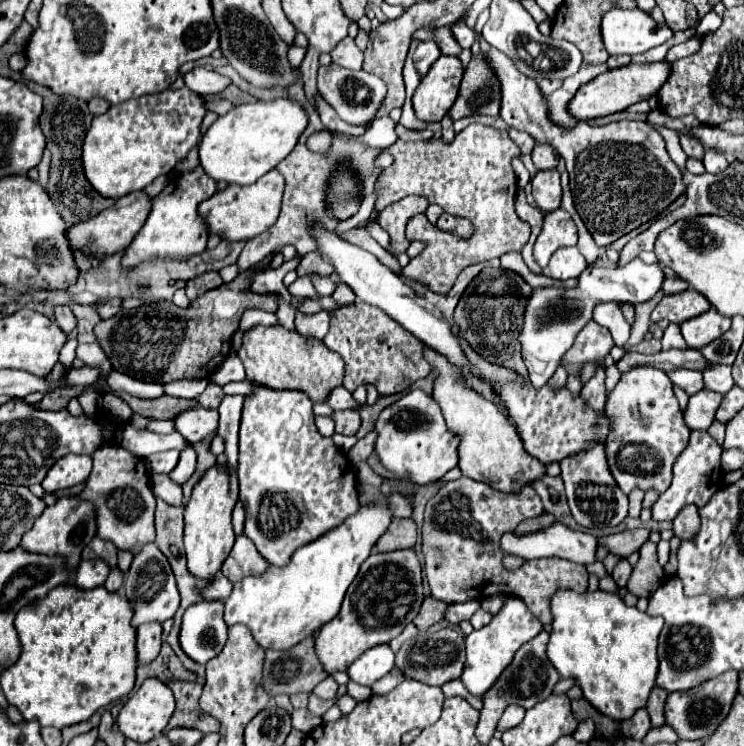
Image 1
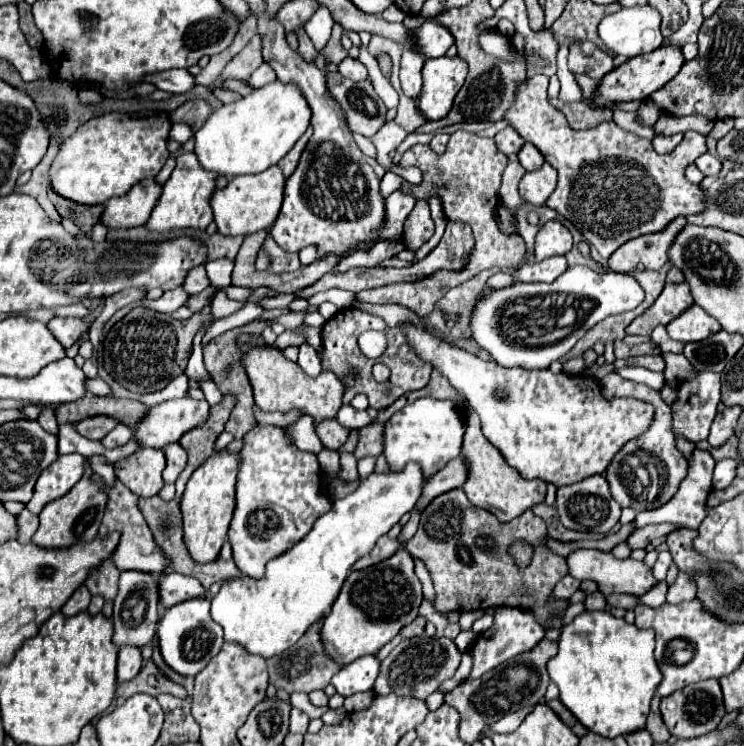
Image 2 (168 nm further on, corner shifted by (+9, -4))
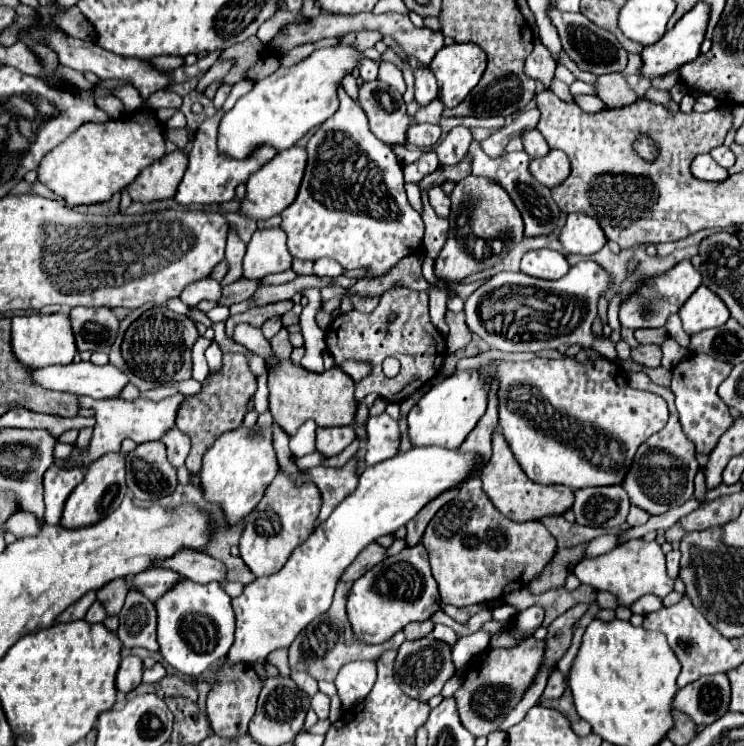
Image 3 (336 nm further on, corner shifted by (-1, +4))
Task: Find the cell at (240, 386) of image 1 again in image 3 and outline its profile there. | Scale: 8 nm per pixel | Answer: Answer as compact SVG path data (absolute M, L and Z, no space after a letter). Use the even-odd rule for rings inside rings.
M191 378L186 381L178 383L178 391L184 395L194 395L198 393L202 388L202 383Z

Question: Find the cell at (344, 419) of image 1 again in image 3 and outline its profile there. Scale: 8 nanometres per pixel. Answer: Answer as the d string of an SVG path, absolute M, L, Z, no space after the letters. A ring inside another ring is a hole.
M350 425L346 427L320 427L316 431L316 449L326 457L338 455L356 439L356 433Z

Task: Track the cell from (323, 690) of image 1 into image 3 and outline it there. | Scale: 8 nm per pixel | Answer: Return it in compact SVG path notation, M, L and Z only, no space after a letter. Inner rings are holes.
M316 693L312 697L312 709L316 711L318 719L326 719L328 711L330 711L330 697L324 695L324 693Z

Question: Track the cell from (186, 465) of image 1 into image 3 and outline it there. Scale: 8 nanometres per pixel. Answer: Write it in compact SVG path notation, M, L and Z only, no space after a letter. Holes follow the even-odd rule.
M172 427L172 431L168 431L168 435L164 435L162 443L168 447L168 461L172 463L174 469L182 467L188 451L190 451L190 439L188 435L184 435L178 427Z

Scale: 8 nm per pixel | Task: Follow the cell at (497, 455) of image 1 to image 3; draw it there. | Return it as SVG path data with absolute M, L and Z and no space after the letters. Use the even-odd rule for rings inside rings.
M498 429L492 435L492 447L494 447L494 453L492 453L490 461L484 465L480 479L482 479L484 493L488 495L488 499L494 503L494 507L502 515L506 515L512 521L522 523L528 519L540 519L544 515L564 513L566 509L572 507L572 495L574 495L572 489L568 489L564 485L540 485L526 477L526 473L514 459L504 435Z

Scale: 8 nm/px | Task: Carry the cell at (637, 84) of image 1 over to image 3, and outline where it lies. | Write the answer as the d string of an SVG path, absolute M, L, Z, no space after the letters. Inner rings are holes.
M700 1L698 5L694 5L694 9L690 9L676 25L672 31L666 31L666 35L654 43L642 49L642 77L648 79L658 79L670 71L676 71L678 67L682 67L688 61L694 61L700 55L700 45L706 33L706 25L708 25L708 5L704 1Z

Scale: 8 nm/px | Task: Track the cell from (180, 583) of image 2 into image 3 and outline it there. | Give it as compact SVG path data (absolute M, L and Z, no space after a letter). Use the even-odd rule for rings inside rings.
M150 567L142 573L138 573L130 583L134 587L138 587L148 599L160 599L160 595L164 595L164 591L170 591L178 581L182 581L186 577L178 575L176 571L168 571L162 567Z

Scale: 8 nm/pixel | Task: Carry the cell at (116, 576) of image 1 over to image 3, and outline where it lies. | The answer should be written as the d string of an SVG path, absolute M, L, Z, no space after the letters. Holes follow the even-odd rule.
M96 601L96 603L88 609L88 613L86 613L84 619L86 619L88 623L102 623L102 621L106 619L106 611L104 611L102 607L104 607L104 605L102 605L100 601Z

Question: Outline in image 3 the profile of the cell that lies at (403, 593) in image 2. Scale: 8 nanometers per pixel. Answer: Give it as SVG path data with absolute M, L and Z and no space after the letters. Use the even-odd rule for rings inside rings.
M422 543L402 549L398 555L384 559L384 563L378 563L360 579L356 579L346 605L354 637L366 645L384 643L408 623L424 621L438 609L440 595L436 581L430 573L428 553Z

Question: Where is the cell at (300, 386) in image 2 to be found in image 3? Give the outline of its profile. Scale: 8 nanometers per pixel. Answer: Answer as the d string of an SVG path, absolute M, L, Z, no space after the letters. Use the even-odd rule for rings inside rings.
M278 359L278 363L268 371L268 389L270 413L288 435L294 435L308 419L316 419L318 427L342 427L352 425L354 421L354 381L338 367L332 367L324 373L312 373L300 365L294 365L290 359Z

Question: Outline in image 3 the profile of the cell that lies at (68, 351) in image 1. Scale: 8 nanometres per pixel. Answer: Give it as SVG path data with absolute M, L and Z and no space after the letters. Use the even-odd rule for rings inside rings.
M92 361L50 365L30 373L32 383L50 391L68 391L74 395L88 395L92 399L118 397L128 377L114 365L94 365Z

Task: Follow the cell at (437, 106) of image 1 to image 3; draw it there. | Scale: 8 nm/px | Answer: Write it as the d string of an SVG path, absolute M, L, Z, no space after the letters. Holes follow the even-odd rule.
M454 43L436 53L436 57L430 63L430 69L436 75L438 89L440 89L440 101L444 103L444 107L456 107L478 85L486 69L486 53L476 43Z

